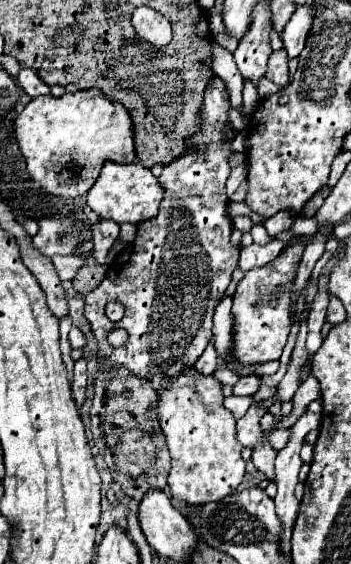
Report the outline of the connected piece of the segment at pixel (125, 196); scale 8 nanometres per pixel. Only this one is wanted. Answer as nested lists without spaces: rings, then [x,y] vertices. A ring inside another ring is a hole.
[[[105,162],[97,182],[87,192],[87,206],[93,212],[97,212],[101,218],[113,220],[117,224],[123,224],[123,222],[139,224],[157,214],[161,198],[163,198],[163,188],[161,188],[159,180],[151,174],[149,168],[145,168],[137,162],[127,164],[127,166],[125,164],[119,166],[115,162]]]

